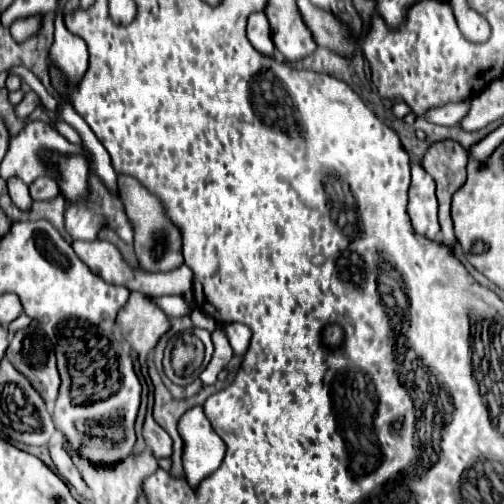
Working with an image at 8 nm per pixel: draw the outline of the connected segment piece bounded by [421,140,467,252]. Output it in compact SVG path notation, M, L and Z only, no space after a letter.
M437 140L429 144L423 154L423 164L427 174L437 182L437 200L439 200L439 224L441 224L441 242L445 248L455 252L457 238L453 234L451 222L451 196L465 184L465 166L467 150L455 140Z

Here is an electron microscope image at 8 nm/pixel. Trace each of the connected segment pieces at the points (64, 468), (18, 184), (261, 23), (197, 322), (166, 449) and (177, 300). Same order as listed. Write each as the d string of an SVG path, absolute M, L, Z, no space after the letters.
M53 444L53 446L49 448L49 452L51 452L51 458L53 458L59 474L61 474L65 480L71 482L71 486L77 490L79 496L89 498L89 488L87 488L87 484L83 482L83 478L81 478L79 470L75 468L73 460L69 458L69 454L63 450L63 446L61 446L61 444Z
M13 176L13 178L9 178L7 188L9 188L9 196L11 196L11 200L13 200L21 210L31 208L33 198L29 196L29 190L27 190L27 186L25 186L21 180L17 180L15 176Z
M255 12L249 16L247 22L247 38L251 40L253 48L259 50L265 56L273 56L273 40L271 40L271 30L269 30L269 22L265 18L263 12Z
M195 308L195 310L191 312L191 320L193 320L193 326L205 328L205 330L209 330L209 332L217 330L217 326L219 326L217 320L215 320L211 314L207 314L207 312L199 310L199 308Z
M151 414L145 418L143 438L145 438L145 444L153 452L155 458L169 458L171 456L171 440L169 440L169 434L153 420Z
M161 296L161 310L165 310L165 314L189 314L191 312L183 296Z

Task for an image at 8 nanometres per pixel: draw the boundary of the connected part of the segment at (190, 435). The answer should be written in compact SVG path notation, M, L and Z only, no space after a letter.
M203 406L189 408L181 416L177 428L183 438L185 476L193 486L197 486L203 476L209 476L213 470L219 468L225 456L225 444L217 436L217 432L213 432Z

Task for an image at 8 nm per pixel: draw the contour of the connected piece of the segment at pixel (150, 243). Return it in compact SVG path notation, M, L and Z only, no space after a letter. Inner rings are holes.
M119 176L119 192L133 192L133 232L139 266L153 268L155 272L179 268L183 264L181 236L177 236L177 228L173 228L173 224L165 220L165 214L161 212L161 202L131 176ZM163 260L169 260L169 266L163 266Z

